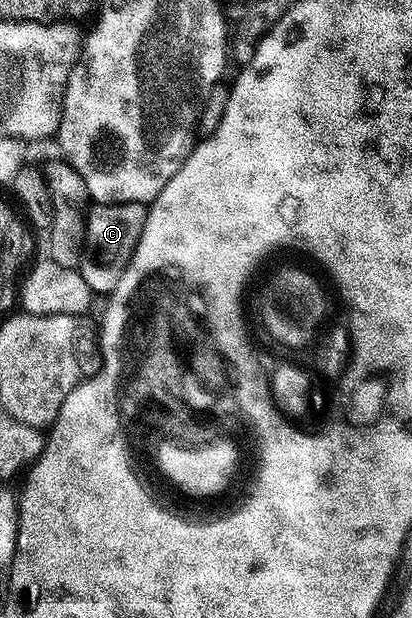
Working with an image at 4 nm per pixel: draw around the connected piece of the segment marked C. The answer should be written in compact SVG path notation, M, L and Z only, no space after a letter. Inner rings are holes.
M128 202L127 204L95 203L89 209L86 227L86 246L80 265L84 282L88 282L91 293L109 294L124 274L128 262L134 257L140 234L146 225L147 205Z

